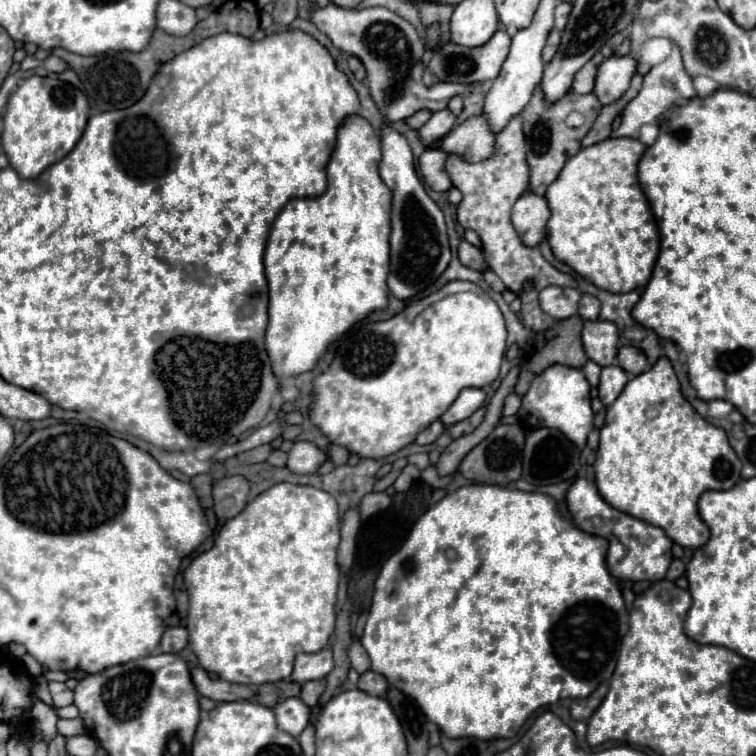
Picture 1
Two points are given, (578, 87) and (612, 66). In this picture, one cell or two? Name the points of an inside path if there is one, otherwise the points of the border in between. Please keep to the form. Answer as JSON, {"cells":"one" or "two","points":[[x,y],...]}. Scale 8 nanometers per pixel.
{"cells":"two","points":[[594,92],[594,86],[599,65],[603,63],[606,57]]}

